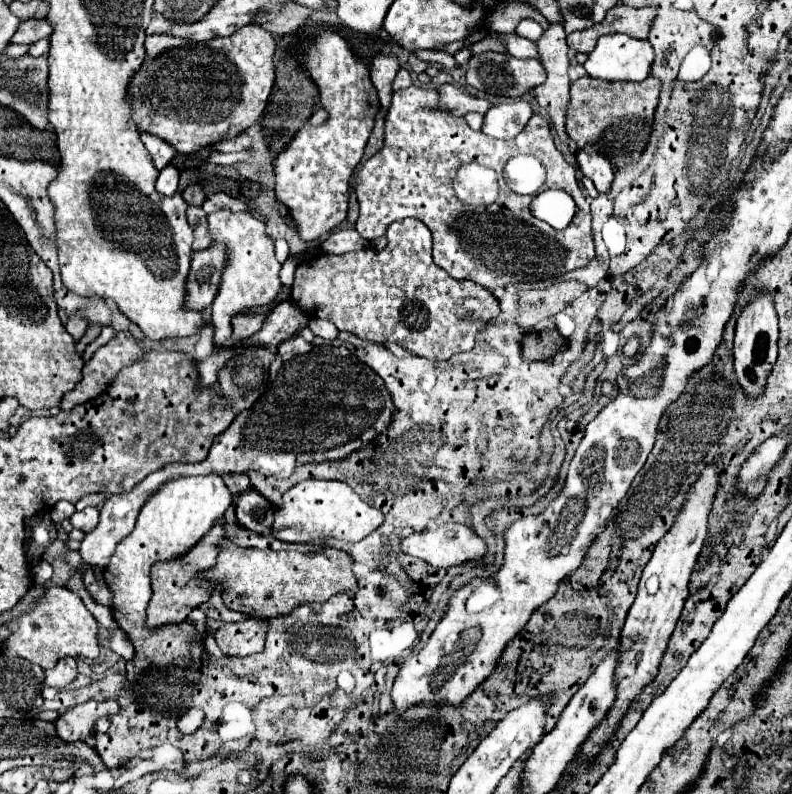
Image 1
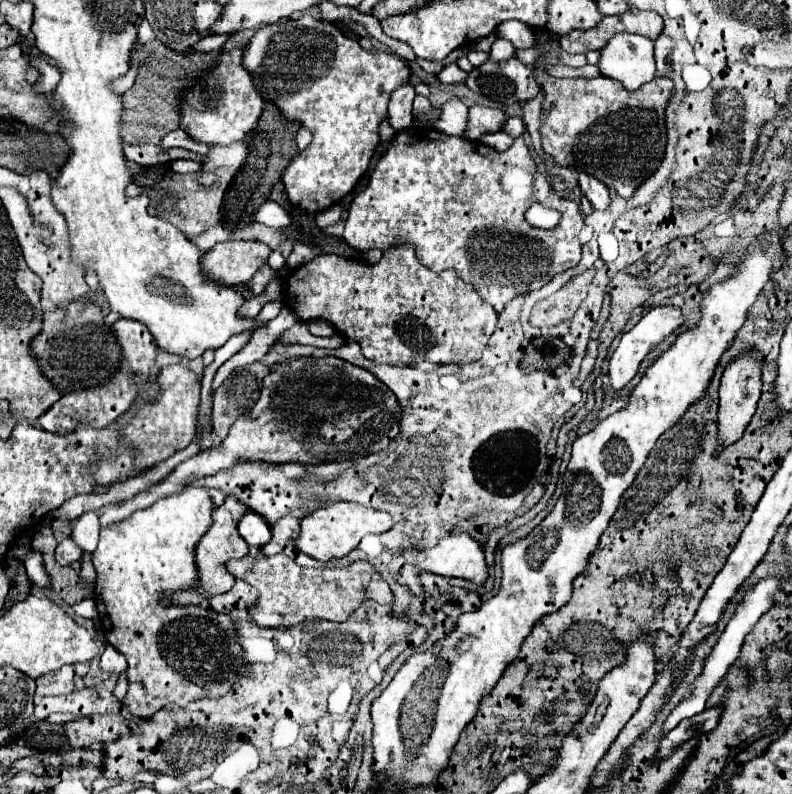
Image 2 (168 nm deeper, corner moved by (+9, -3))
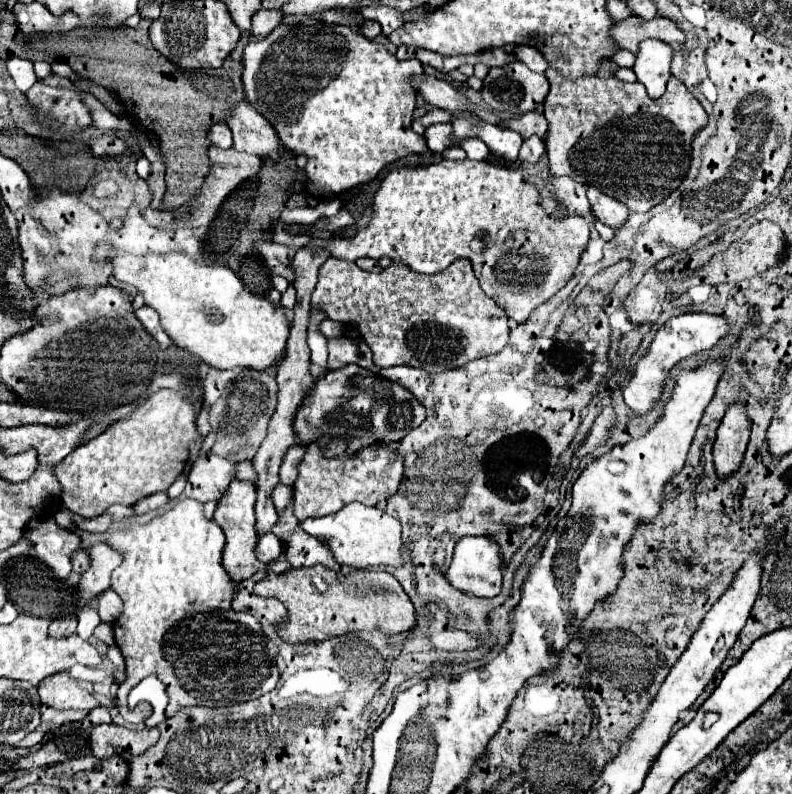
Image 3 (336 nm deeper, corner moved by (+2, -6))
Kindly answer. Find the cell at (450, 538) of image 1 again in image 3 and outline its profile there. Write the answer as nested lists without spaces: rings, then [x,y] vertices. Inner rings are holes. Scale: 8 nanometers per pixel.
[[[464,537],[456,543],[452,565],[446,573],[452,587],[476,595],[476,597],[496,597],[502,589],[502,557],[500,547],[492,537]]]

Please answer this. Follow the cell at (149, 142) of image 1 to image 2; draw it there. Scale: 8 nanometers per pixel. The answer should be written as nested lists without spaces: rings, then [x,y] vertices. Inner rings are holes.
[[[183,130],[169,132],[169,134],[167,134],[167,138],[161,138],[161,142],[159,142],[159,148],[163,148],[163,150],[171,150],[171,148],[177,148],[177,146],[187,148],[187,150],[197,152],[197,154],[205,154],[205,152],[209,150],[209,146],[207,146],[207,144],[199,144],[199,142],[191,140]]]

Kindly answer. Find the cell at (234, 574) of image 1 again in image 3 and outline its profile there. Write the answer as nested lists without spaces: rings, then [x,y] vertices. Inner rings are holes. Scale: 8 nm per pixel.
[[[314,565],[308,569],[290,569],[282,575],[266,575],[254,587],[256,595],[274,597],[288,609],[288,621],[278,625],[278,635],[286,643],[324,641],[336,635],[354,631],[378,629],[386,635],[396,635],[414,629],[416,611],[402,585],[386,571],[356,571],[354,575],[338,577],[336,571]]]

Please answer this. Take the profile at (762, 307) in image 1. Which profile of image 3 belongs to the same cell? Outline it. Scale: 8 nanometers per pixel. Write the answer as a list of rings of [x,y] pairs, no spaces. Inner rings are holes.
[[[740,403],[732,405],[718,427],[718,437],[714,443],[714,467],[720,479],[730,477],[742,465],[748,439],[750,427],[744,407]]]

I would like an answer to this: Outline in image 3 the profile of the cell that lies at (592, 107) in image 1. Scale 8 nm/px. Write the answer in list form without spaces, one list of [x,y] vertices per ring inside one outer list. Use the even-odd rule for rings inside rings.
[[[548,67],[550,81],[544,113],[550,123],[546,153],[550,175],[568,175],[582,185],[592,185],[618,199],[630,211],[646,213],[676,191],[692,161],[692,139],[708,125],[708,115],[686,85],[672,77],[660,99],[650,99],[642,83],[624,83],[616,77],[564,79]],[[638,117],[662,117],[664,121],[638,121]]]

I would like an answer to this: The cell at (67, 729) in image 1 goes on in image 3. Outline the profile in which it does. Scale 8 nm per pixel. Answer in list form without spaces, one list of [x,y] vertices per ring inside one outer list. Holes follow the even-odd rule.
[[[98,725],[92,731],[92,753],[100,759],[108,759],[114,755],[140,755],[146,753],[156,741],[160,733],[158,729],[142,729],[130,731],[120,725]]]

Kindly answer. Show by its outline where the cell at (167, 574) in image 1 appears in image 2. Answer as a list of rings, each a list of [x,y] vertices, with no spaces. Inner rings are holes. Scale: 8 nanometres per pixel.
[[[227,496],[225,502],[213,510],[213,524],[209,526],[209,530],[203,534],[203,538],[199,540],[197,548],[195,548],[195,566],[197,566],[197,586],[189,588],[189,590],[173,590],[171,594],[167,594],[163,598],[165,606],[197,606],[203,600],[209,600],[217,594],[223,594],[227,590],[231,590],[231,586],[235,584],[235,578],[225,570],[223,562],[229,558],[243,558],[247,554],[247,546],[245,542],[241,542],[241,536],[237,534],[237,518],[241,518],[241,514],[247,510],[245,504],[241,504],[237,498]]]

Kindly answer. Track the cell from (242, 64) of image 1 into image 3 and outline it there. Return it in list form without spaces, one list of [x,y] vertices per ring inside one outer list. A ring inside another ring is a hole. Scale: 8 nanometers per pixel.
[[[246,99],[234,107],[226,123],[234,135],[234,147],[238,151],[254,153],[258,157],[270,157],[274,161],[280,157],[276,131]]]

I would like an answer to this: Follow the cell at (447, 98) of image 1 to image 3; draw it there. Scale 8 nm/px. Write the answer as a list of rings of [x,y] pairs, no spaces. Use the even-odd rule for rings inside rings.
[[[532,111],[532,113],[526,113],[526,115],[520,115],[518,119],[512,119],[512,121],[506,121],[502,127],[506,129],[512,129],[512,131],[518,131],[524,139],[532,137],[532,135],[538,135],[540,139],[546,139],[546,133],[548,133],[548,121],[542,113],[538,111]]]

